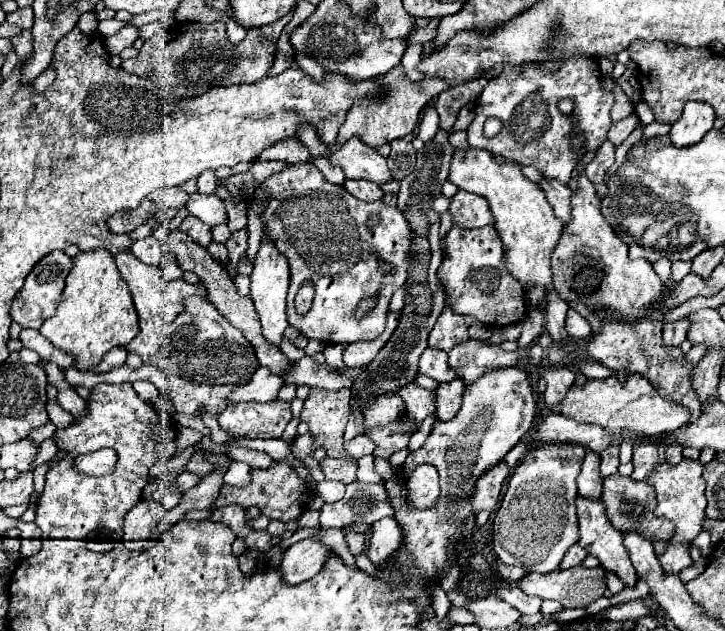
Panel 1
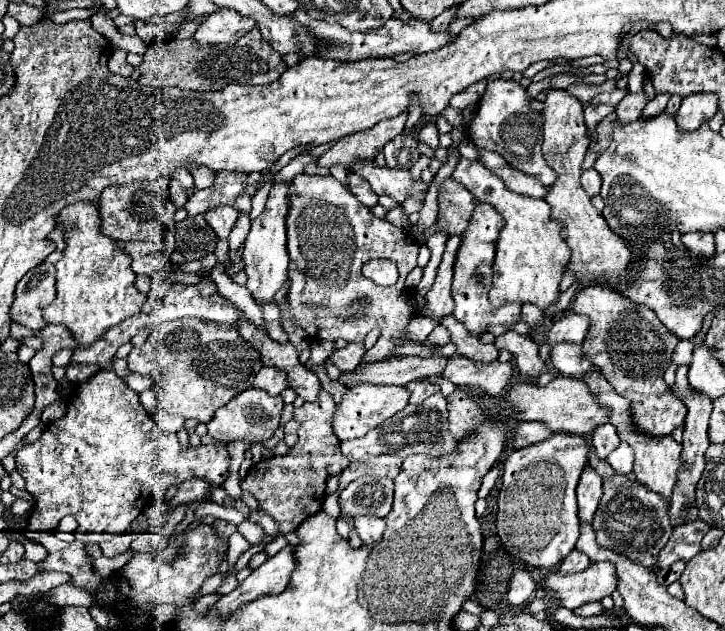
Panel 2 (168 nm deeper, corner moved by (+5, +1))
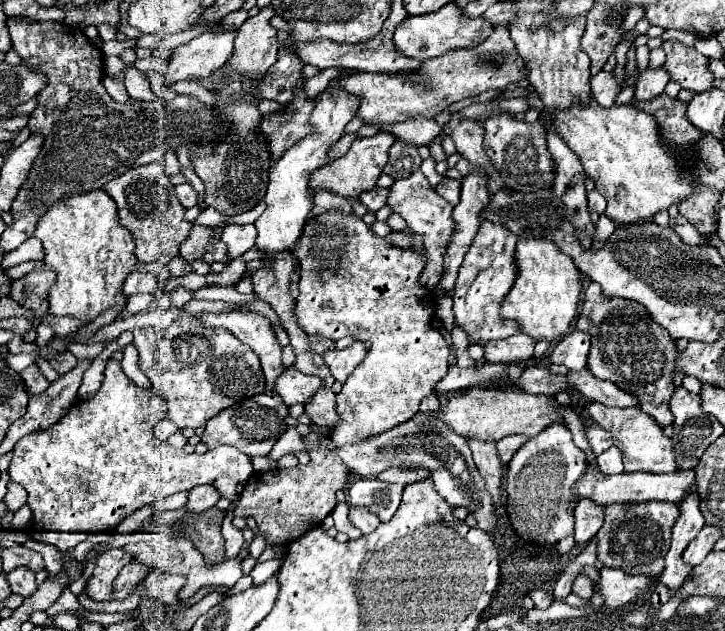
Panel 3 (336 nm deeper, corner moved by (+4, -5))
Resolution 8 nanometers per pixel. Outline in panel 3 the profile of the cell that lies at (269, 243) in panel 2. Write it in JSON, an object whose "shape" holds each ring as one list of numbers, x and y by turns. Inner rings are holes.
{"shape":[[334,78,328,84,328,88,320,94,320,100,310,116,310,122,316,128,314,134,302,138,298,144,294,144,290,150,286,150,282,154,282,158,270,168,270,184,268,184,268,190,264,196,266,210,254,222,254,226,258,230,256,248,264,254,264,264,274,264,276,256,284,250,290,250,292,244,298,240,302,226,314,208,312,194,308,188,310,174,312,174,312,170,328,164,326,152,342,136,342,130,352,120,356,108,358,108,358,98,344,94,344,90,338,86,338,78]]}

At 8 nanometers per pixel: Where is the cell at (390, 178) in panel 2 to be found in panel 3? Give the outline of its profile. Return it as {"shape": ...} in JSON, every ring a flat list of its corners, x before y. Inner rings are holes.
{"shape":[[416,170,410,178,400,178,392,184,392,188,388,192,388,206,406,220,406,224,412,232,424,236,426,266,420,274,420,284,424,288,432,290,438,284,438,278,442,276,442,258,446,252,446,242,450,240,450,234,454,232,452,206,430,188,426,176,420,170]]}

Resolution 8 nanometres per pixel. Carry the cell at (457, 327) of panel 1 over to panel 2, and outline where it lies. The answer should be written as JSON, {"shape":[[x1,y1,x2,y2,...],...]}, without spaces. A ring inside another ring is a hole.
{"shape":[[449,236,443,260,437,268,437,278,431,290,425,294,425,306,421,310,423,316,431,316,433,320,441,320,443,316,453,312,453,296,451,296,451,280,453,280,453,264,457,250,461,246,461,236]]}

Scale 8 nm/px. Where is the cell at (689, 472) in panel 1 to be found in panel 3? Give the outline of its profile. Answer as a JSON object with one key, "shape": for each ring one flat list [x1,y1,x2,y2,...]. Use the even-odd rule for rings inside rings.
{"shape":[[598,402,588,406,590,418,608,430,614,438,614,444,622,450,624,470,626,472,650,472,650,474,672,474,678,472,674,444,662,434,662,428,640,408,610,408]]}

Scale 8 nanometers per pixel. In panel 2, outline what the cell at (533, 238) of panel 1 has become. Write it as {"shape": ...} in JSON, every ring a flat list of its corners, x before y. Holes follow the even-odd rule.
{"shape":[[461,158,461,162,457,164,453,178,461,182,475,196,477,202,493,204,495,210,505,218,505,226,497,242,497,256,493,264,495,274,489,290,491,304,495,308,507,302,535,304,541,312,547,312,561,294,561,276,571,256,563,226,559,220,551,218,549,204,545,200,509,192,505,184,487,168,483,168,479,162,471,162,465,158]]}

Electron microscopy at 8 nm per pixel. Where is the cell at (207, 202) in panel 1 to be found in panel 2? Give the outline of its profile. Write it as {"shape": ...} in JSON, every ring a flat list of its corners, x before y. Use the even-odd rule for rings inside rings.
{"shape":[[219,206,219,208,213,208,213,210,205,212,205,218,211,224,211,228,215,230,217,238,227,240,229,232,233,230,233,226,239,218,239,212,233,206]]}

